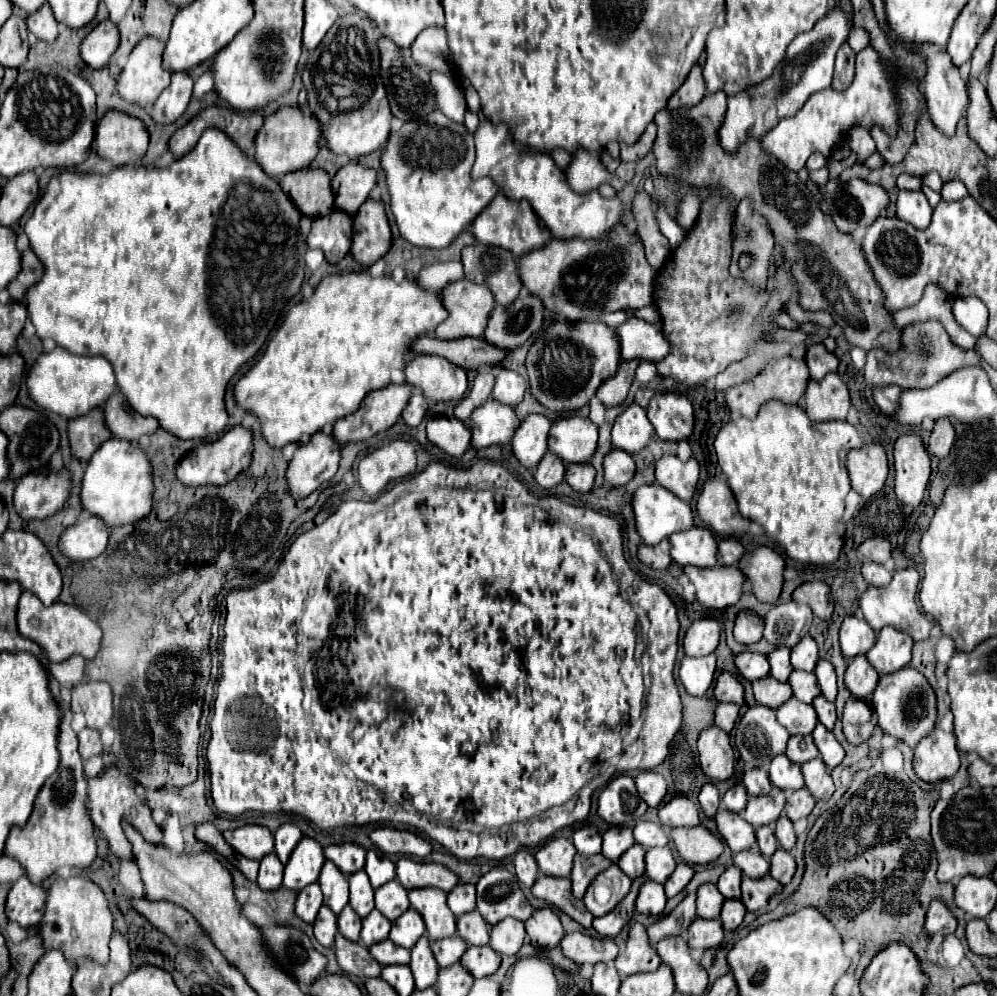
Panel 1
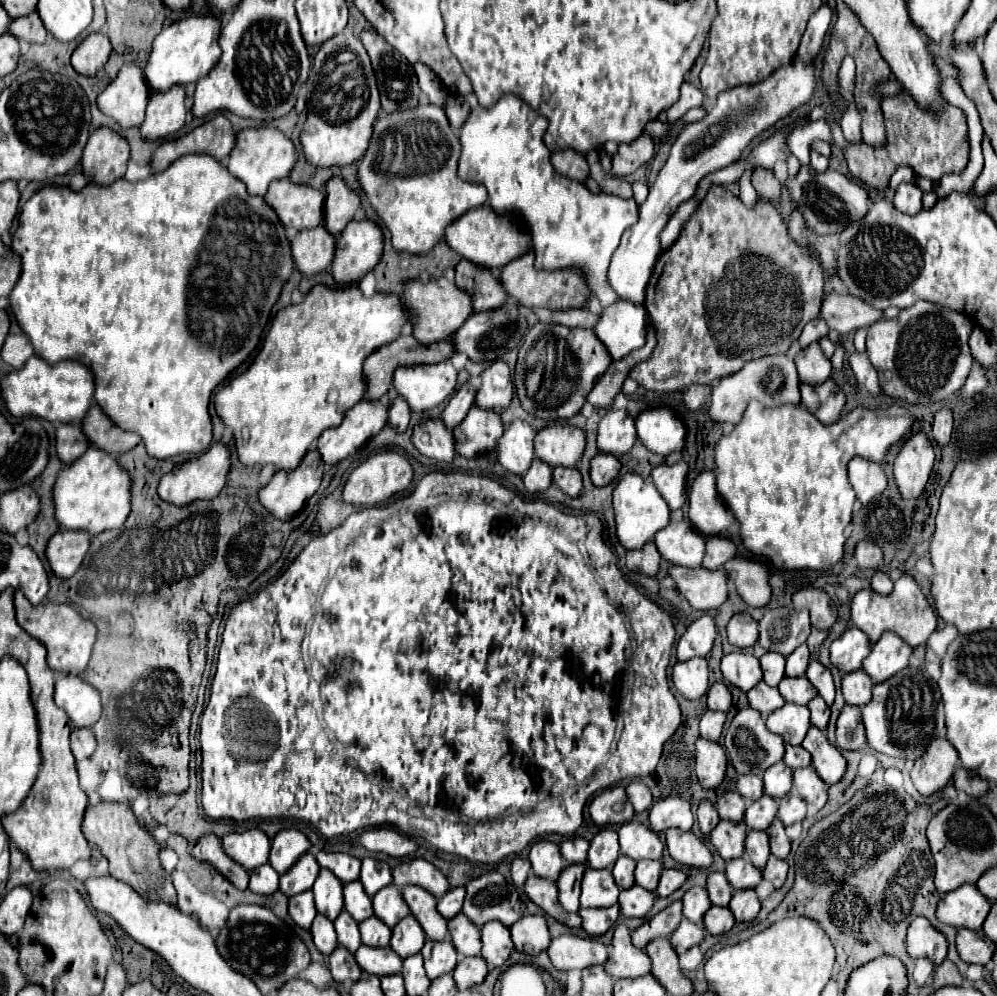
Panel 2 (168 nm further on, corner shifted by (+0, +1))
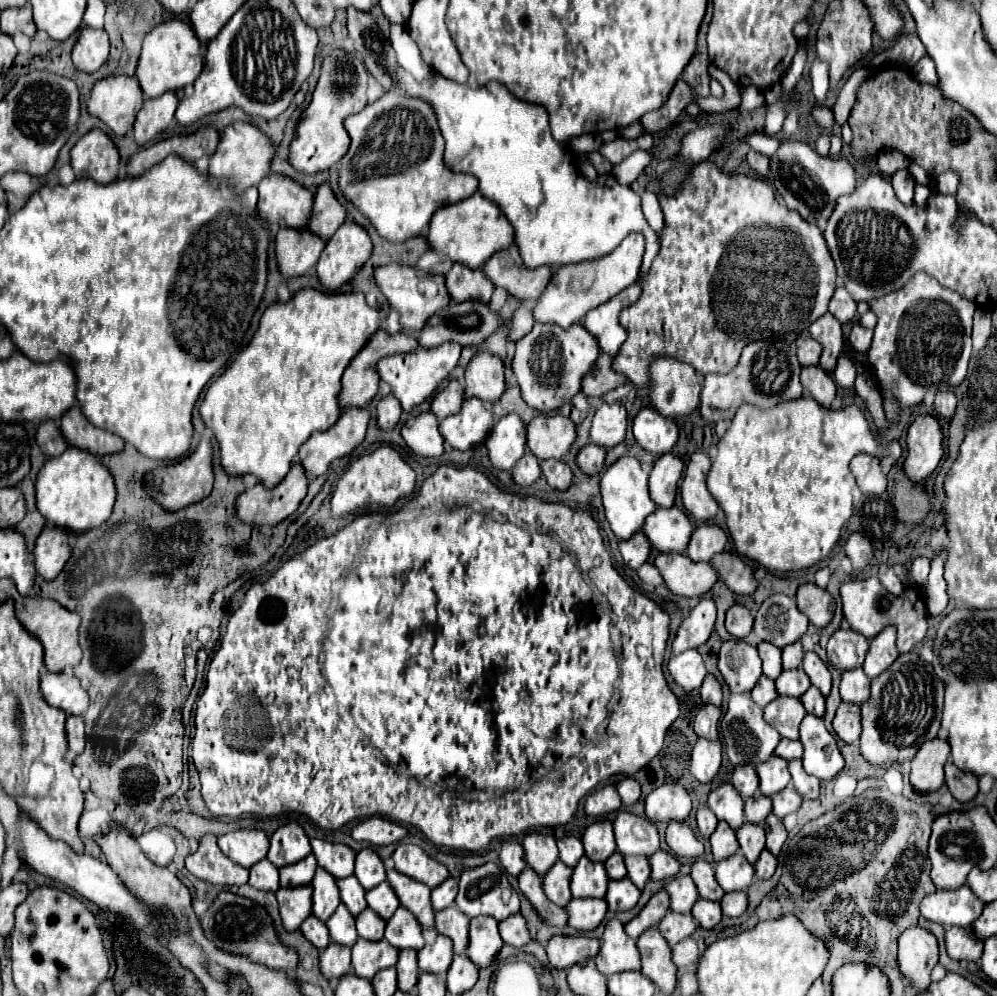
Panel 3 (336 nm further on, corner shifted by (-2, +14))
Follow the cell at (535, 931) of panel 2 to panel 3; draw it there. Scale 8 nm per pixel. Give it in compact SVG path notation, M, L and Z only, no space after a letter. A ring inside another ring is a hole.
M522 914L508 916L504 922L498 924L498 930L500 930L504 944L510 944L514 948L520 948L532 940L526 930L526 920L522 918Z

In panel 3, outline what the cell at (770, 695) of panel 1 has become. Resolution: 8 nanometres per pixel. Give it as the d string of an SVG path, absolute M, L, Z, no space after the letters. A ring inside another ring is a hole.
M762 676L762 678L756 682L754 690L752 690L752 700L754 700L760 708L768 706L776 696L778 696L778 694L776 694L776 686L774 686L774 682L772 682L770 678L766 678L766 676Z

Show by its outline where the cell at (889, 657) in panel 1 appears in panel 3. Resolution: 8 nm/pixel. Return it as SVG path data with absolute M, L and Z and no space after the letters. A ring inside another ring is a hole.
M884 628L876 638L870 640L870 648L864 660L864 672L872 680L880 676L894 660L898 658L896 650L896 628Z

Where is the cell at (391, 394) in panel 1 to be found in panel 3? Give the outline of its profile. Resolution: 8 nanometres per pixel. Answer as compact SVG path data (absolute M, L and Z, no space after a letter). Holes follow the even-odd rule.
M346 408L338 422L326 432L316 432L298 452L298 464L310 476L320 476L342 456L348 456L366 434L370 412L366 408Z

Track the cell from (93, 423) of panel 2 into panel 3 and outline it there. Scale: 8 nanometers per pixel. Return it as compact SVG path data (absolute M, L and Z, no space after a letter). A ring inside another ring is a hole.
M72 406L64 416L60 418L60 434L64 434L64 440L80 450L88 450L96 458L102 458L106 454L114 454L124 446L124 440L118 436L108 434L106 430L100 430L92 426L80 412L78 406Z

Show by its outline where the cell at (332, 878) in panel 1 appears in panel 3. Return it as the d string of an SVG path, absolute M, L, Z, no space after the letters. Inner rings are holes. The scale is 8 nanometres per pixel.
M318 868L312 880L312 890L314 890L312 892L312 916L326 922L340 904L336 880L328 872Z

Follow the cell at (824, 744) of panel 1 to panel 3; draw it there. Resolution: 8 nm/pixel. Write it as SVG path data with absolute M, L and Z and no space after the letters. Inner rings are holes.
M808 714L802 720L800 742L804 746L804 770L818 780L832 780L844 768L844 758L836 746L836 738L826 730L822 718Z

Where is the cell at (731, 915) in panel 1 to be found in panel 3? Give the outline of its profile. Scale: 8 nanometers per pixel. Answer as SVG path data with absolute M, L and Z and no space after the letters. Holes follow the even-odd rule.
M698 900L698 902L692 906L692 918L700 924L700 928L710 930L710 928L714 928L714 926L722 920L722 910L720 910L718 902Z

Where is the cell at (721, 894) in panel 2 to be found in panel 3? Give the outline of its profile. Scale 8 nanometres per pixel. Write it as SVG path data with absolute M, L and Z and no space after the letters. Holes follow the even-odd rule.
M698 858L698 860L692 864L690 876L692 876L692 882L694 882L696 888L698 888L700 898L718 902L718 900L724 896L722 888L716 884L716 878L714 878L714 866L708 864L706 860Z

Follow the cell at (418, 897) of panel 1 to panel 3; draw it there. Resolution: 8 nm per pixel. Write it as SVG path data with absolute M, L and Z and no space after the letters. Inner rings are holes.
M388 870L386 880L396 892L400 906L408 908L422 928L434 928L434 910L430 904L430 888L420 886L420 882L400 874L398 870Z

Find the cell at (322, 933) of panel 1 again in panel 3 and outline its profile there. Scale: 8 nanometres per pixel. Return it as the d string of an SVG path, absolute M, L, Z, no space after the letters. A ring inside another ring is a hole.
M310 916L304 920L304 924L300 926L300 932L302 936L312 944L316 946L320 952L330 944L330 934L328 934L328 928L324 922L320 922L318 918Z

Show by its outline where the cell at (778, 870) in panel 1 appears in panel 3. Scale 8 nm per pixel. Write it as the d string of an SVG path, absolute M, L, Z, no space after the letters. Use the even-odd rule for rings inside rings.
M764 850L762 854L760 854L760 858L758 858L758 862L754 864L754 870L756 870L756 878L760 878L760 880L766 880L766 878L770 878L772 874L774 874L774 870L776 870L776 856L772 856L768 850Z

